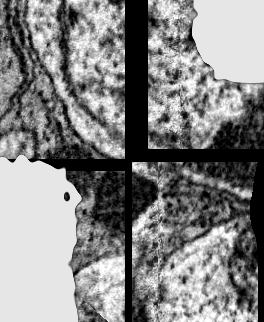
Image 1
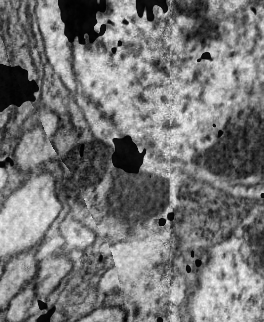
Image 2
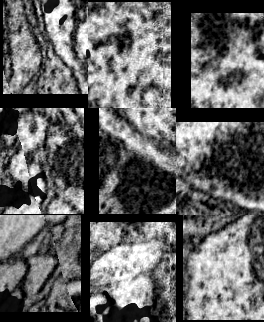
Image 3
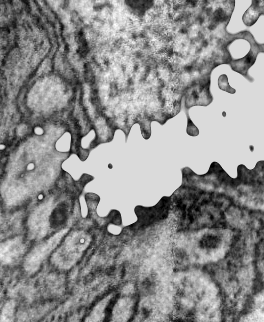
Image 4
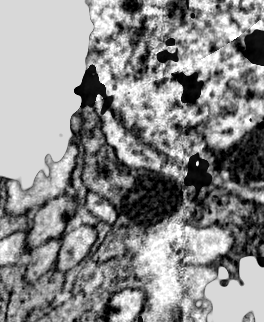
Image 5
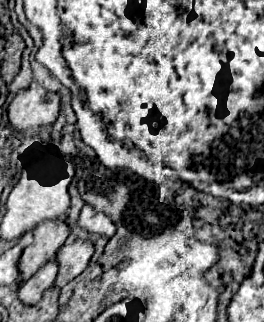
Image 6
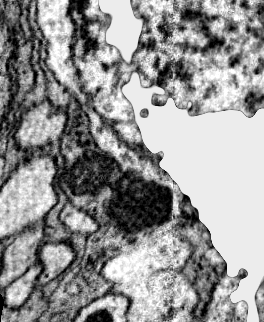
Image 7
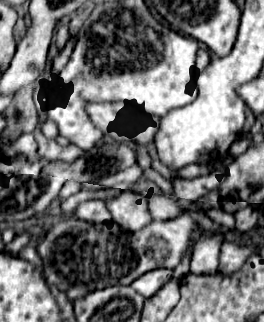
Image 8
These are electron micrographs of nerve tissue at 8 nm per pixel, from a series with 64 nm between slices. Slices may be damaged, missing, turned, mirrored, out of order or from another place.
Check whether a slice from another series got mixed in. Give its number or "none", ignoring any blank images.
8

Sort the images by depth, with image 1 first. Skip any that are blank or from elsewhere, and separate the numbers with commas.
1, 3, 2, 7, 6, 5, 4

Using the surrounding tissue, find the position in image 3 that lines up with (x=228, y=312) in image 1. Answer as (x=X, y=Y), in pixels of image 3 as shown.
(x=245, y=303)

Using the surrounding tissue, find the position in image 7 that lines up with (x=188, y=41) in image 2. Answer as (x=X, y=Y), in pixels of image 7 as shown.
(x=191, y=50)

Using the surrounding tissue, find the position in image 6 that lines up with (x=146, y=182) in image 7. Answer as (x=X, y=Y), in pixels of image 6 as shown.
(x=134, y=176)

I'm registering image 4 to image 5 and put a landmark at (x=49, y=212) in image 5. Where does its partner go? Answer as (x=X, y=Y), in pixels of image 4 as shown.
(x=39, y=218)

